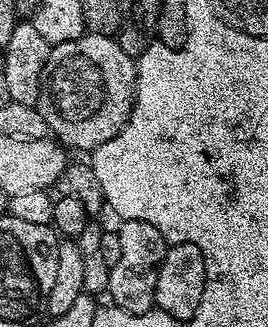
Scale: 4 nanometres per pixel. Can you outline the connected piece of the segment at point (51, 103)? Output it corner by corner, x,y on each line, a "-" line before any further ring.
84,32
77,39
69,39
69,43
61,43
51,47
51,54
45,63
45,71
41,75
41,91
39,92
38,110
41,119
45,119
50,136
68,150
96,149
101,143
109,143
113,135
117,135
125,127
135,106
135,84
137,83
137,61
119,46
114,36
106,37
96,33

